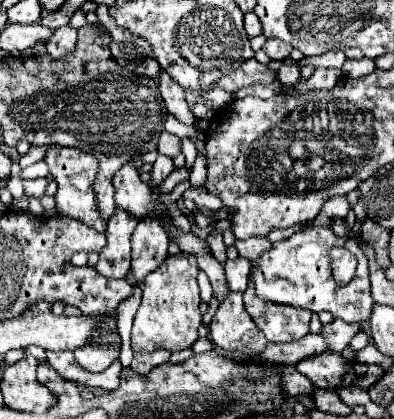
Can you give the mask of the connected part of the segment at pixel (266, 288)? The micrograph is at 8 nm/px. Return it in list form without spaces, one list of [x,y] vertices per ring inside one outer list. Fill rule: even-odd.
[[[311,226],[301,232],[295,232],[287,240],[275,242],[271,250],[261,252],[261,256],[251,264],[251,280],[255,284],[257,296],[275,304],[287,304],[311,312],[331,312],[335,318],[343,322],[357,322],[357,324],[367,322],[371,316],[373,296],[371,296],[367,258],[361,252],[357,240],[339,238],[331,228]],[[333,246],[349,248],[359,262],[355,276],[347,286],[337,286],[331,276],[331,264],[327,260],[327,252]]]

